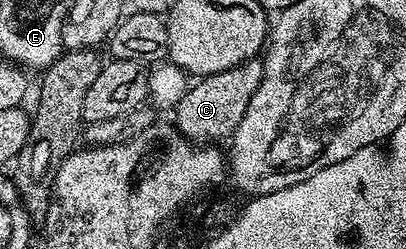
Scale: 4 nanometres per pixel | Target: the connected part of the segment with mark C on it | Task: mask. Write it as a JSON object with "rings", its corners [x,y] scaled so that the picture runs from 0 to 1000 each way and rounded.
{"rings":[[[640,229],[611,233],[579,273],[559,273],[537,297],[507,297],[475,349],[458,357],[436,422],[431,502],[446,542],[478,578],[534,578],[542,554],[571,558],[579,514],[589,514],[589,482],[599,482],[599,450],[608,450],[608,418],[618,418],[618,386],[628,386],[628,353],[648,321],[650,245]]]}

